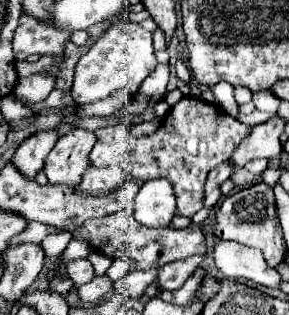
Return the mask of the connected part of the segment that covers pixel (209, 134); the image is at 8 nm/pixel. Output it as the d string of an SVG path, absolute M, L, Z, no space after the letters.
M183 98L163 118L159 130L151 136L129 138L129 150L121 162L123 172L133 182L167 178L177 198L177 216L191 218L203 206L203 186L207 174L229 158L229 152L249 134L249 126L237 122L225 110L205 104L201 98Z

